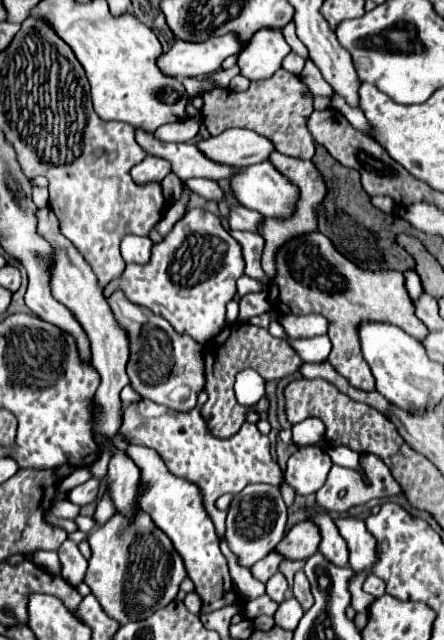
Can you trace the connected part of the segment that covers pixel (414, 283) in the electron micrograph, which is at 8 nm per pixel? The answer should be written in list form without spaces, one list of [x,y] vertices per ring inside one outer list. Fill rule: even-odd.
[[[407,269],[403,275],[405,275],[405,287],[407,287],[407,293],[409,293],[409,297],[411,297],[411,299],[419,297],[419,295],[423,293],[423,289],[421,289],[421,283],[419,283],[419,277],[417,277],[417,273],[415,273],[413,269]]]

